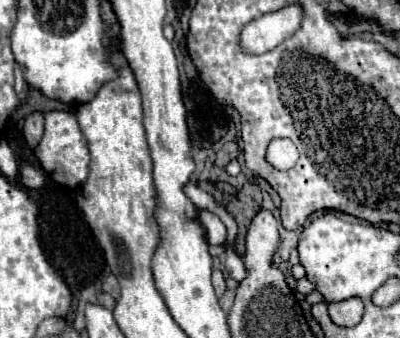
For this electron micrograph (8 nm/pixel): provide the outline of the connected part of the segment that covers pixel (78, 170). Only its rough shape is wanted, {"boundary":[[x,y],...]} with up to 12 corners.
{"boundary":[[47,112],[35,158],[57,184],[85,184],[91,158],[71,112]]}

